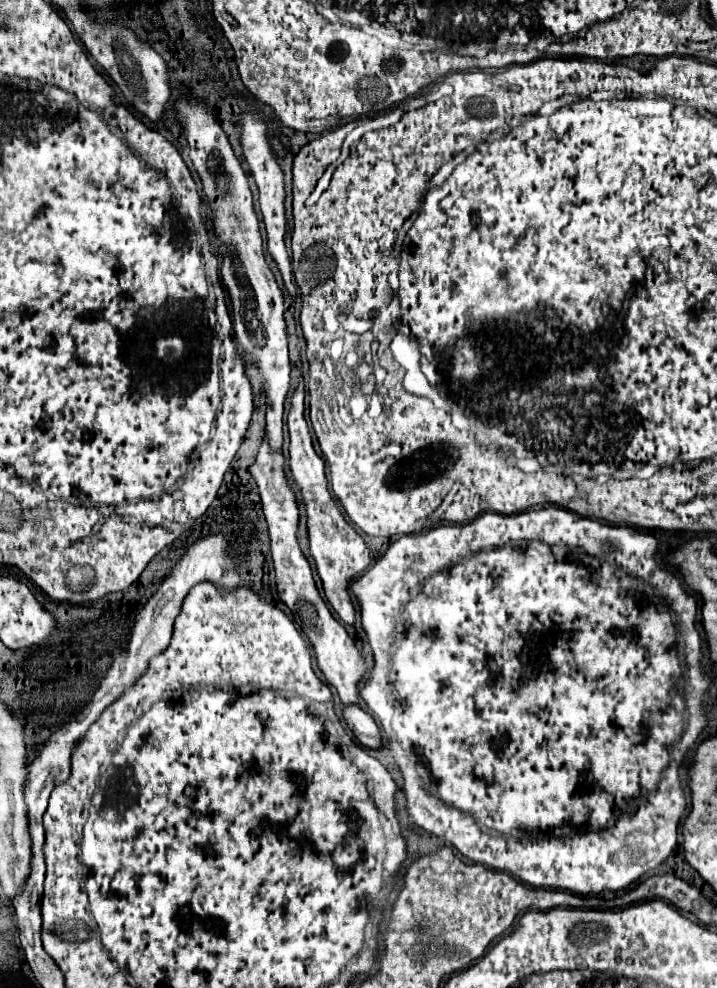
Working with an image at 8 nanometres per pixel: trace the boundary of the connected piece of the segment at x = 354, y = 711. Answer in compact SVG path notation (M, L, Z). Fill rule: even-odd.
M347 704L341 710L343 710L343 718L345 718L347 726L351 728L351 732L357 736L357 740L363 746L367 746L367 748L379 748L381 746L379 726L375 724L375 720L369 712L361 710L355 704Z

